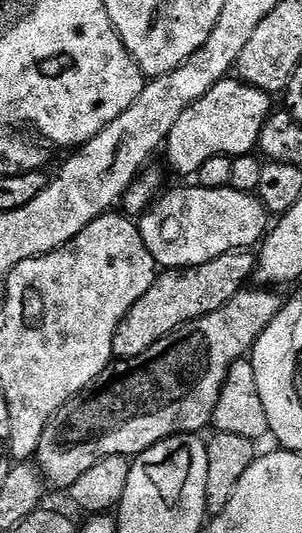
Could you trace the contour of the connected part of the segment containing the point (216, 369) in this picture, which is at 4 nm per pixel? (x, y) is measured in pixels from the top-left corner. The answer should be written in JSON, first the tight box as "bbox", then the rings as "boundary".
{"bbox":[34,287,285,490],"boundary":[[[246,287],[238,295],[234,295],[234,299],[230,299],[230,303],[226,303],[226,307],[218,307],[218,311],[210,311],[210,315],[202,315],[198,319],[194,319],[190,323],[186,323],[182,327],[175,329],[170,335],[166,335],[166,339],[158,339],[158,343],[154,343],[154,347],[150,347],[150,351],[142,351],[142,355],[138,355],[135,361],[113,360],[107,369],[102,371],[102,375],[98,375],[95,388],[97,390],[104,389],[101,393],[92,393],[96,391],[85,391],[79,393],[78,396],[67,401],[65,405],[57,411],[50,419],[50,423],[46,427],[46,431],[42,431],[42,439],[38,443],[38,451],[34,458],[35,464],[44,475],[44,480],[49,486],[52,485],[56,489],[71,490],[74,483],[78,483],[78,479],[82,479],[82,475],[86,475],[86,471],[90,471],[90,467],[94,467],[102,459],[107,457],[126,457],[134,459],[139,453],[144,453],[150,447],[154,447],[154,443],[158,443],[167,437],[173,437],[176,433],[194,433],[199,434],[200,429],[209,428],[212,425],[212,416],[218,407],[218,395],[222,391],[222,383],[226,383],[226,375],[230,371],[230,367],[236,361],[247,358],[251,354],[252,349],[256,345],[256,340],[262,335],[262,331],[266,331],[266,327],[278,315],[278,311],[284,306],[285,298],[279,297],[279,292],[273,291],[268,287]]]}

